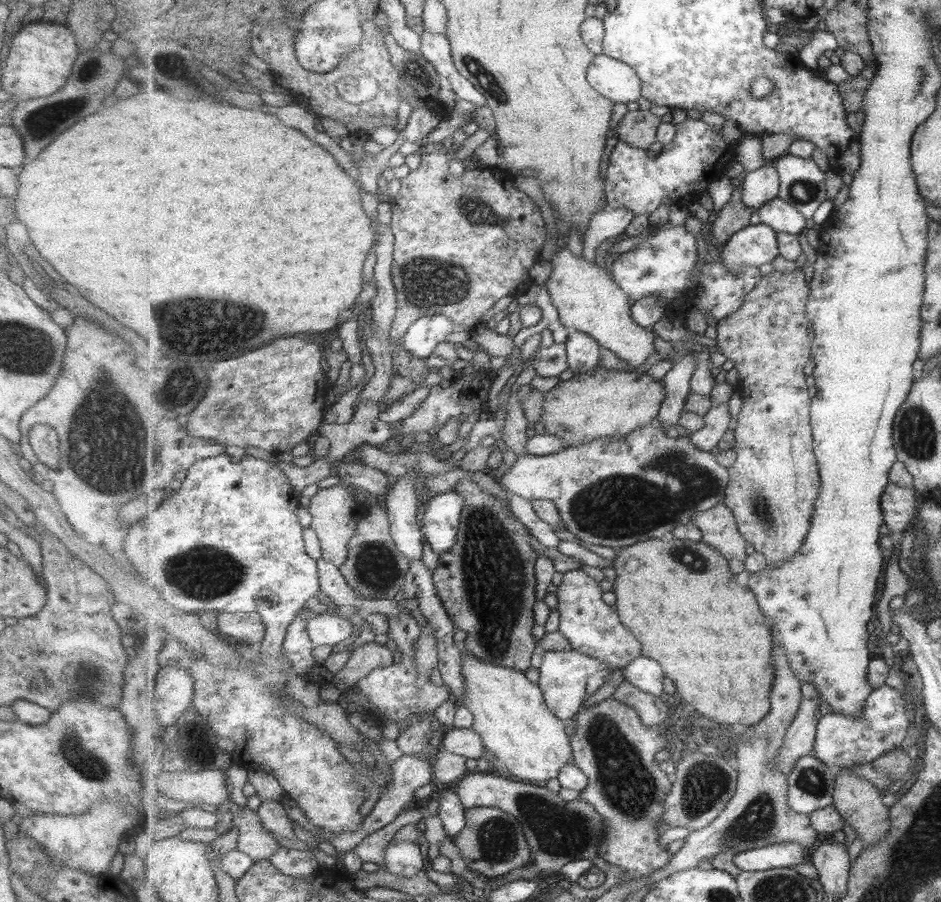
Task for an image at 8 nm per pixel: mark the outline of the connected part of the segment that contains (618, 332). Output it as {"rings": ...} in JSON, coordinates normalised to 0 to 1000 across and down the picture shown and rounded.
{"rings":[[[601,273],[594,274],[593,278],[583,285],[588,303],[580,313],[580,322],[599,364],[609,363],[611,367],[631,374],[637,381],[673,408],[685,404],[696,390],[696,375],[699,373],[677,359],[672,349],[672,330],[649,308],[645,302],[648,297],[639,288],[626,290],[621,284],[615,286]]]}

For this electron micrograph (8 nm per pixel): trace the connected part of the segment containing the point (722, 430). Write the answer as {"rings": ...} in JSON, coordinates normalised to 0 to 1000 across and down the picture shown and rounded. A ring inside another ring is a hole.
{"rings":[[[759,448],[756,455],[748,461],[749,472],[733,482],[736,492],[740,492],[745,499],[758,499],[766,486],[773,481],[775,470],[777,470],[777,455],[775,448]]]}

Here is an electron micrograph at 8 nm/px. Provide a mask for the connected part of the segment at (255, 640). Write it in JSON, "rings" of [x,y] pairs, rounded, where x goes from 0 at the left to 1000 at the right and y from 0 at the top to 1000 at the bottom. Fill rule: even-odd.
{"rings":[[[233,680],[233,704],[241,710],[274,716],[283,707],[283,692],[274,680]]]}

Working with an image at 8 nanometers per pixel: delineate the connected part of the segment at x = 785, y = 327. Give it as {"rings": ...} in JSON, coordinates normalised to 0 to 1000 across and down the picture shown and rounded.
{"rings":[[[845,299],[838,305],[821,300],[804,314],[783,346],[762,357],[762,388],[781,401],[790,448],[780,475],[782,491],[779,497],[783,500],[783,510],[775,518],[776,533],[769,558],[779,567],[792,599],[814,616],[818,630],[828,630],[854,606],[874,540],[863,478],[864,441],[860,439],[860,428],[853,412],[855,404],[863,397],[858,338],[861,323],[852,299]]]}

